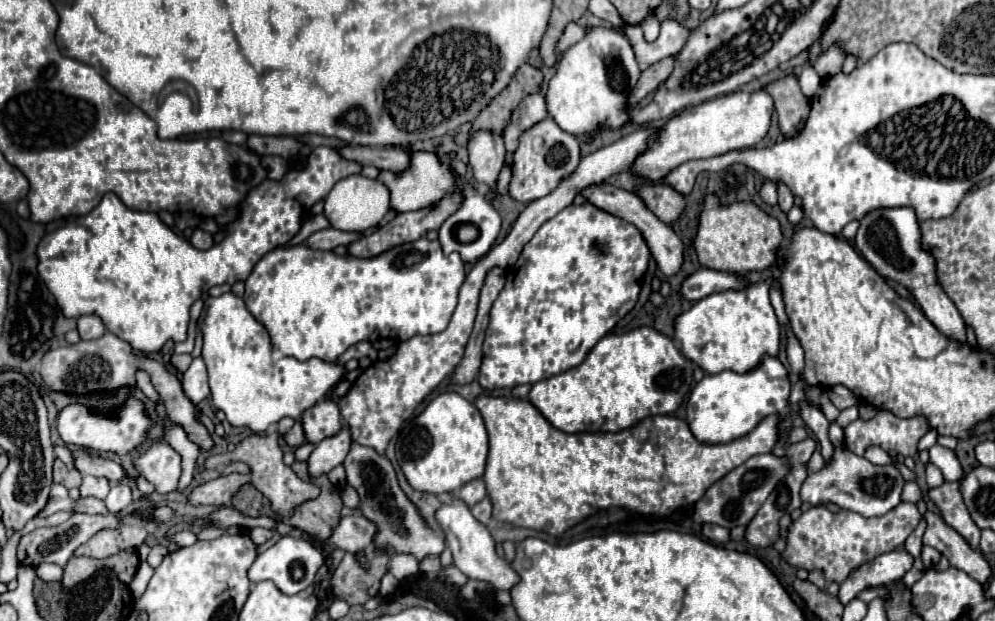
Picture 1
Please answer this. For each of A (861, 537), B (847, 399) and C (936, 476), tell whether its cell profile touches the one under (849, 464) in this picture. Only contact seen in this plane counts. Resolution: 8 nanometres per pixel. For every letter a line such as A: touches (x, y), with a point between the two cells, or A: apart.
A: touches (871, 516)
B: apart
C: apart

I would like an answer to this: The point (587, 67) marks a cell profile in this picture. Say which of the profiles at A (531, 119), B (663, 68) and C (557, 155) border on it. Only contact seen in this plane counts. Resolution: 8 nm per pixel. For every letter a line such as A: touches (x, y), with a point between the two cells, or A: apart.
A: touches (546, 107)
B: touches (632, 89)
C: touches (562, 128)

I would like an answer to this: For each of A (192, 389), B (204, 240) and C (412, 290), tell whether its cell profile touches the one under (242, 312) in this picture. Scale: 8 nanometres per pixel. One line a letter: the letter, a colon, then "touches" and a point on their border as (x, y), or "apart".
A: touches (207, 376)
B: apart
C: touches (272, 343)

